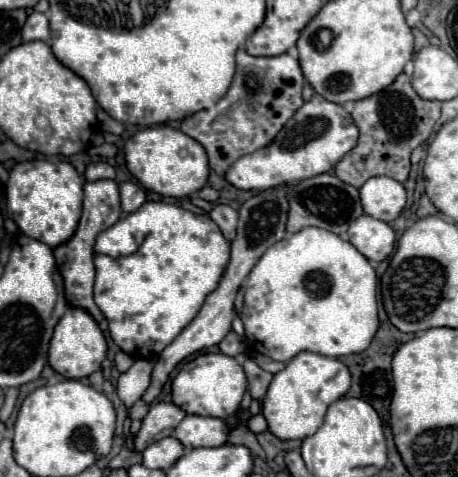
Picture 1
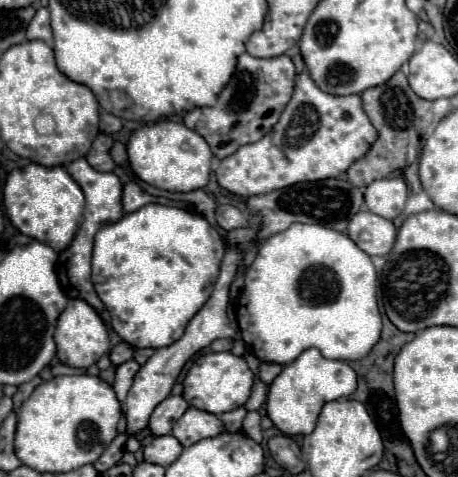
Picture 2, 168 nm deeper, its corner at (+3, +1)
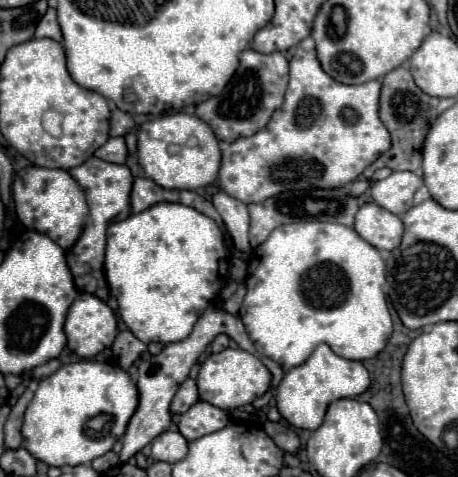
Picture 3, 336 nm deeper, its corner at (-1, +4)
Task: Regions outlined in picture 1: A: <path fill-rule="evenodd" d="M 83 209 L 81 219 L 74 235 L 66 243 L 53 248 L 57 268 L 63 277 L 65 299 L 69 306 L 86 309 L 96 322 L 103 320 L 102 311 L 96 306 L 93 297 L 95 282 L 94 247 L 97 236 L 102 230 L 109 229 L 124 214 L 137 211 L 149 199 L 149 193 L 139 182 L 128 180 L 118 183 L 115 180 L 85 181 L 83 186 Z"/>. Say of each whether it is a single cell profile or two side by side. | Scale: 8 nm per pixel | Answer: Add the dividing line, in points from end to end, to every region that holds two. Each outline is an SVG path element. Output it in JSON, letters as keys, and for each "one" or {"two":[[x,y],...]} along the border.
{"A":{"two":[[119,183],[120,208],[124,213]]}}

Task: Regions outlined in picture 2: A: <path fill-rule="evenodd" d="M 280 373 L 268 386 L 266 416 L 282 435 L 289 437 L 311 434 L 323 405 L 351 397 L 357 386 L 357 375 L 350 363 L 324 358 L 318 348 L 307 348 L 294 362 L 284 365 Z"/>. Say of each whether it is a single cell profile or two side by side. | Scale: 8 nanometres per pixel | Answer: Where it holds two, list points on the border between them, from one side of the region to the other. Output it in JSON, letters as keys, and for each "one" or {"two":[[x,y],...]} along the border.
{"A":"one"}

